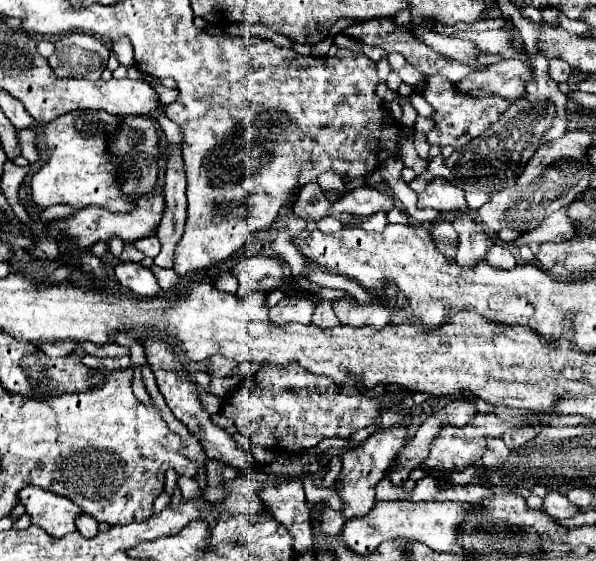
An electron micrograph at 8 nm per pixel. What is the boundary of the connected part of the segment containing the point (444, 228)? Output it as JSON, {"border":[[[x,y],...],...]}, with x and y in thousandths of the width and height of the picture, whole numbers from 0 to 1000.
{"border":[[[733,394],[733,398],[727,401],[723,415],[727,415],[727,422],[737,430],[737,433],[733,433],[737,447],[750,451],[753,458],[763,458],[763,455],[767,455],[767,415],[763,415],[763,408],[757,405],[753,394]]]}

